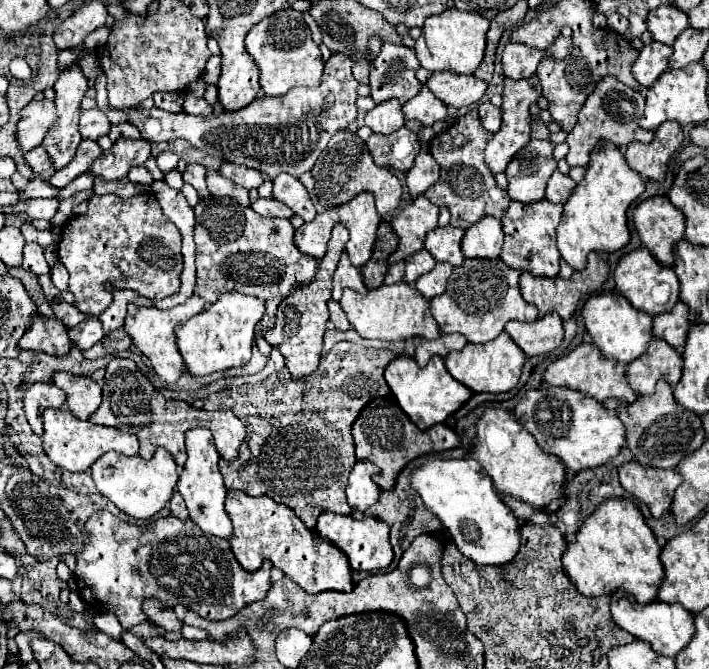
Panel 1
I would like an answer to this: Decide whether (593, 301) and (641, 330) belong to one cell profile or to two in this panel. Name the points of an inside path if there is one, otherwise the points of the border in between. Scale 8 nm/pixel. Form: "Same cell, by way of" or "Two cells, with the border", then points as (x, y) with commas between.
Same cell, by way of (620, 337)

